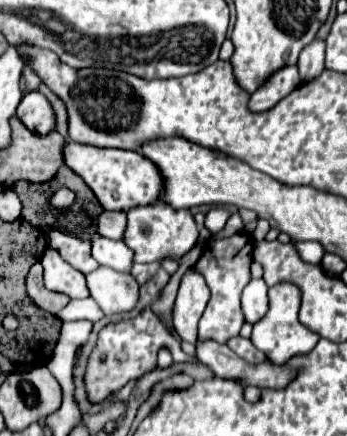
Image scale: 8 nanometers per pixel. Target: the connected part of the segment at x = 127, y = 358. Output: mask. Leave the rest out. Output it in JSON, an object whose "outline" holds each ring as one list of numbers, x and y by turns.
{"outline":[[145,308,137,318,133,320,121,320,115,324,107,324,97,338,97,346,89,356,85,384,87,394,91,402,101,402,111,392,121,390,129,380,135,380,157,366,157,352,161,346,167,346,173,354,175,362,185,362,187,356,179,346,179,340,169,336,165,326,159,322,159,318,151,312,151,308]]}

